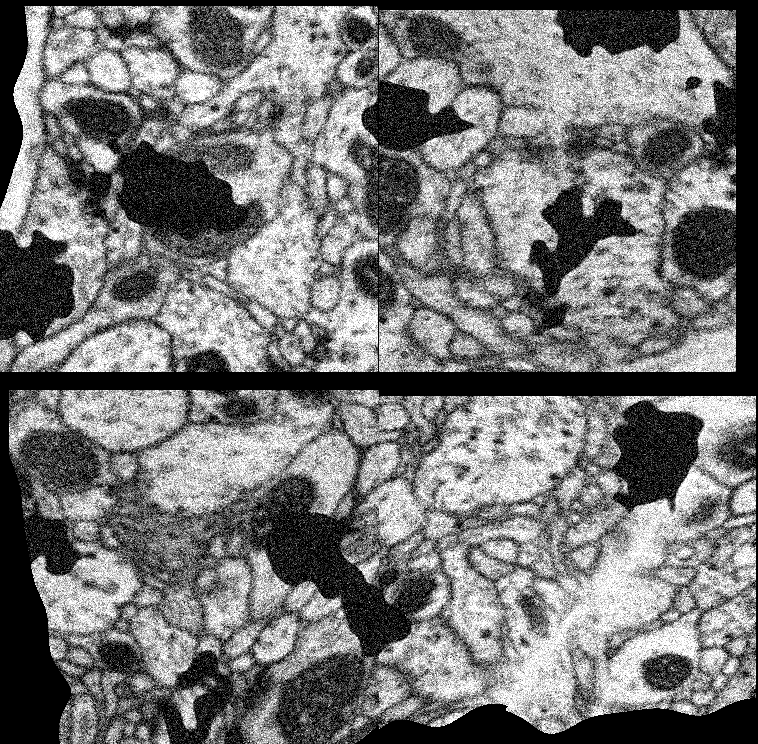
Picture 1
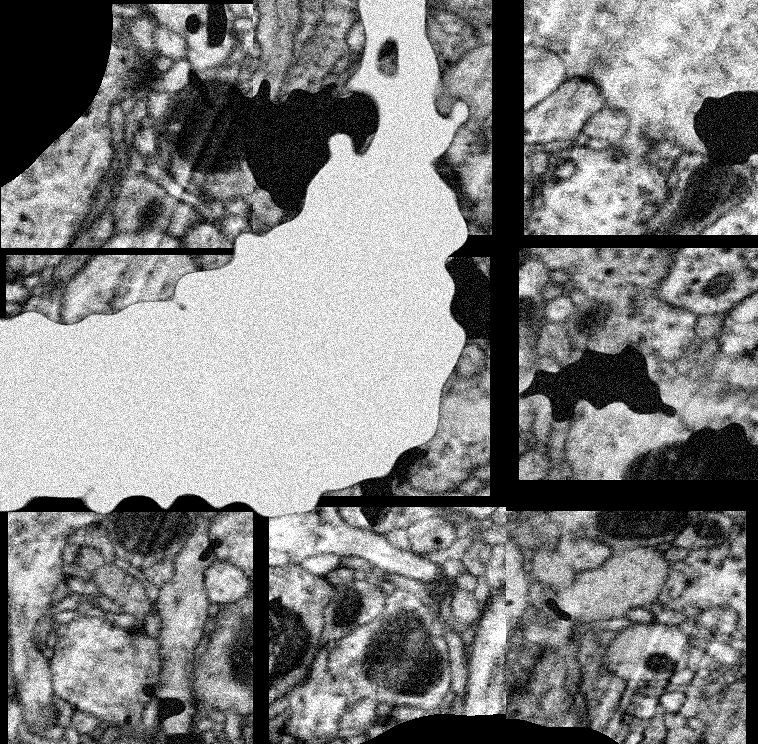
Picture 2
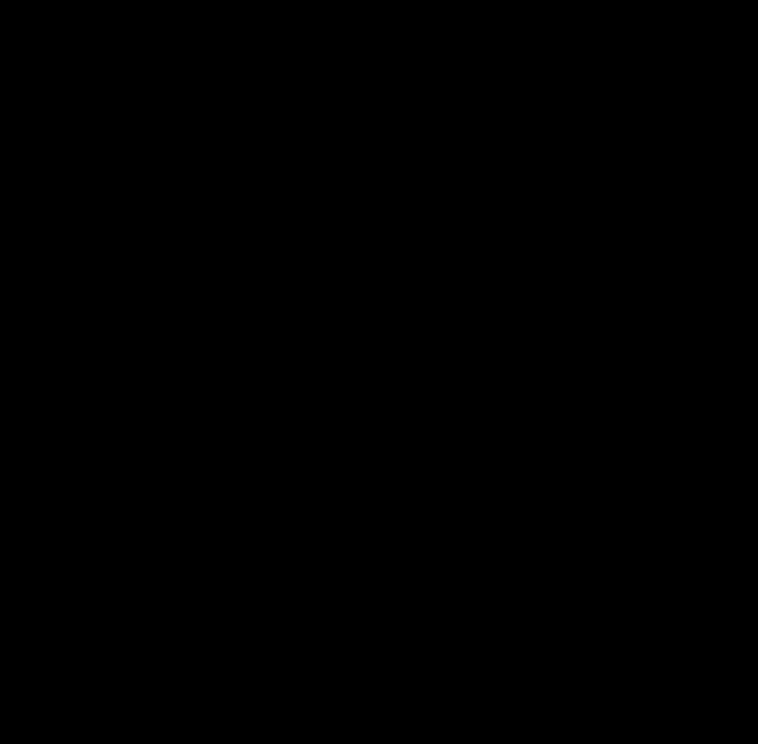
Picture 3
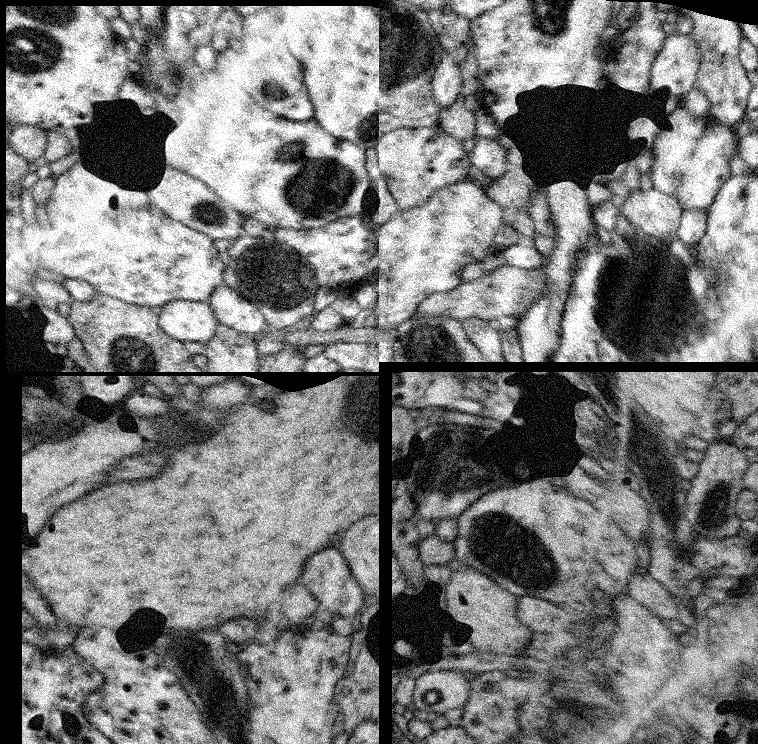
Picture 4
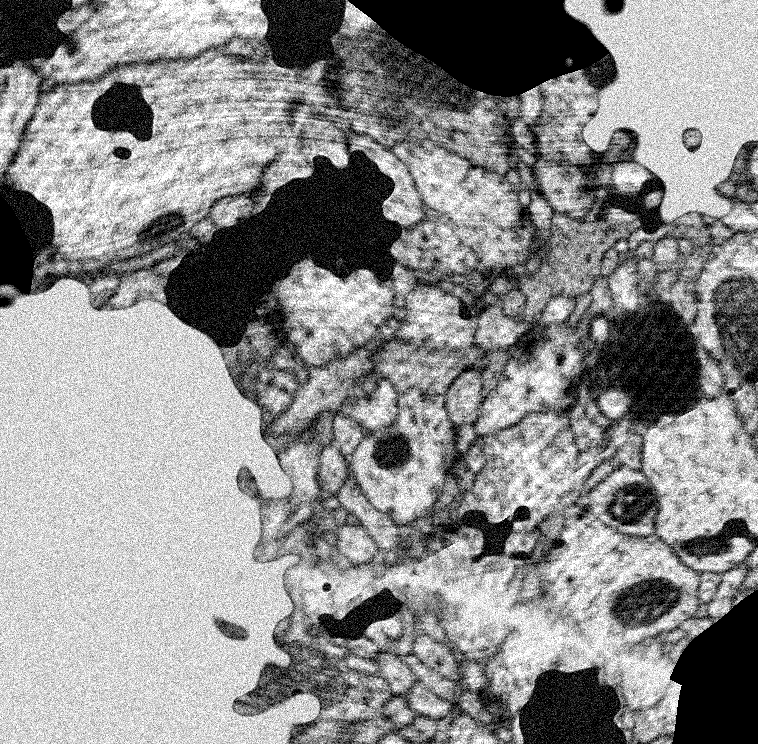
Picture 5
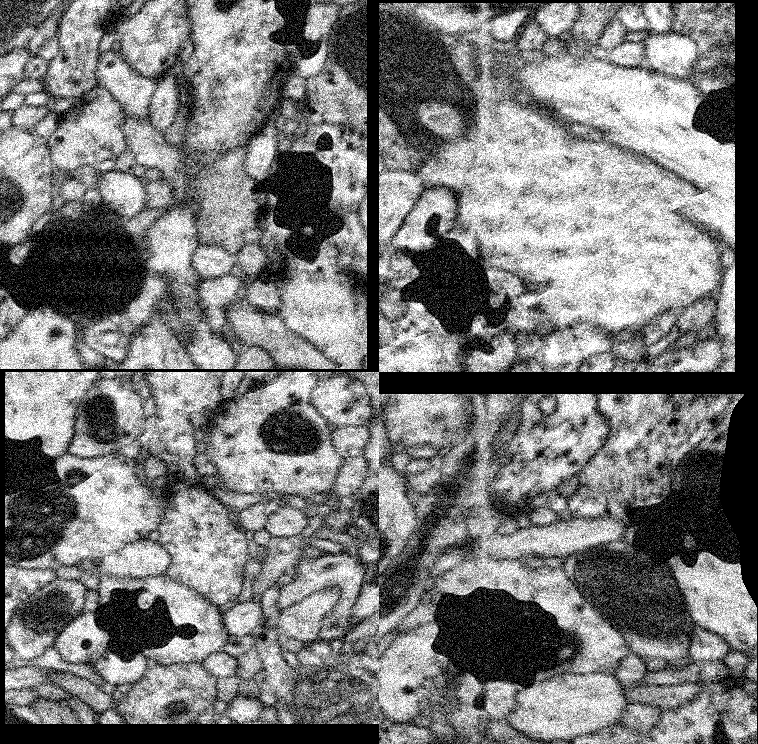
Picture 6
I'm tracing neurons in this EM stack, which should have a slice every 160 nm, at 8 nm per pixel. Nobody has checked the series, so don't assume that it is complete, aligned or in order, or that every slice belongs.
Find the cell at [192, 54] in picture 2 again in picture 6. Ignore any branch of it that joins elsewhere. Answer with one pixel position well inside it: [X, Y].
[121, 189]

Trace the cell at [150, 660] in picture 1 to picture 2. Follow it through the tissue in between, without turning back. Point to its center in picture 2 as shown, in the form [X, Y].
[108, 671]

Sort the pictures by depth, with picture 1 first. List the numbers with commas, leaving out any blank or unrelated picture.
1, 2, 4, 6, 5

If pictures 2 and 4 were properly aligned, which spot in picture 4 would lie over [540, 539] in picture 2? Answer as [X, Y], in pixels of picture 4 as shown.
[596, 618]

